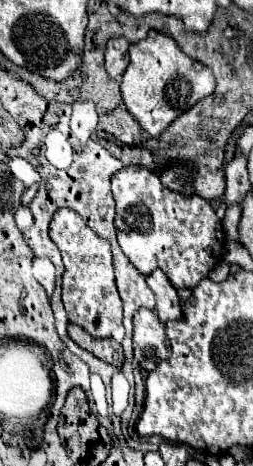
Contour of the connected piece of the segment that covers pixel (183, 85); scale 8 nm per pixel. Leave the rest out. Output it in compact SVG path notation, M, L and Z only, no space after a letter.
M150 31L146 39L132 43L128 53L130 65L124 71L120 93L130 115L138 119L142 129L146 129L152 137L158 137L180 113L214 93L216 79L212 69L184 55L176 41L160 31Z

